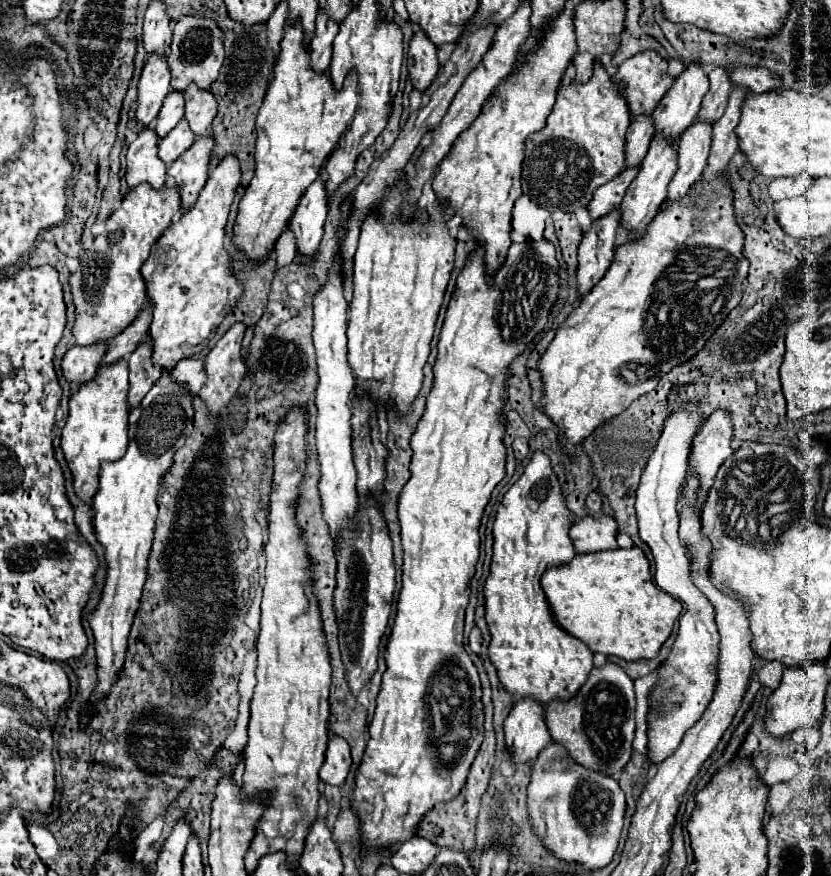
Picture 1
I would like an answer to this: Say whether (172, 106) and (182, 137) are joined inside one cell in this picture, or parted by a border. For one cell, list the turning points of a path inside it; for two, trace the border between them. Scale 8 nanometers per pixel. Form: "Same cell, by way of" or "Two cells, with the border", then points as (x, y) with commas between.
Two cells, with the border (159, 139), (165, 138), (168, 132), (173, 130), (176, 124), (183, 119)

